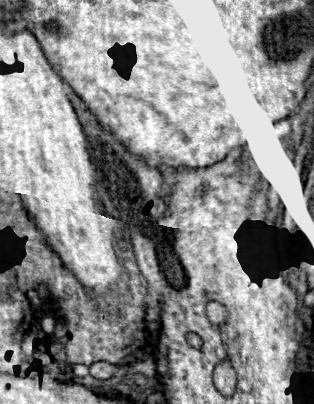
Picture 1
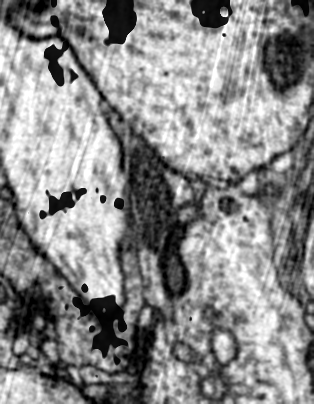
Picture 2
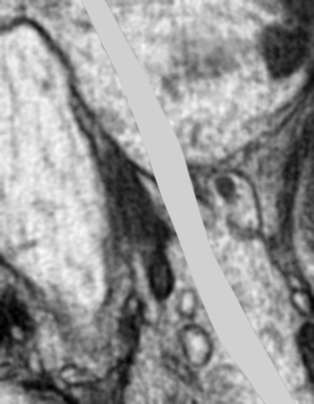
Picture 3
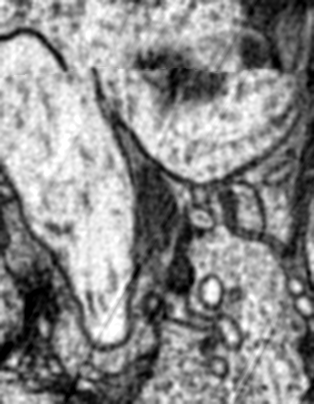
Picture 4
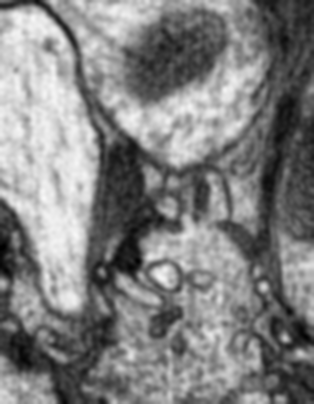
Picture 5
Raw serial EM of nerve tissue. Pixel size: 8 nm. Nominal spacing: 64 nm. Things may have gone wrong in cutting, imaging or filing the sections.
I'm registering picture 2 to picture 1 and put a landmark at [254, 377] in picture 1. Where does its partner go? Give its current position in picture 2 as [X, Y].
[257, 379]

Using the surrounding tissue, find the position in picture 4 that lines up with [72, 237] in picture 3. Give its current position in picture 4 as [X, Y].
[103, 225]

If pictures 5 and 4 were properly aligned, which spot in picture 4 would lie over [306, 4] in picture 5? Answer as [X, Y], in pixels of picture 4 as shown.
[294, 23]

